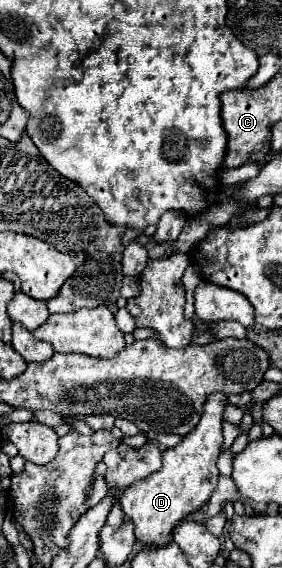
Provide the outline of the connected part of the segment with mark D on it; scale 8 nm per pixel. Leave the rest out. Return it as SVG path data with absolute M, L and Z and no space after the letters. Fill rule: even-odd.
M214 395L206 401L200 423L190 431L180 445L166 449L162 455L162 469L140 479L120 495L120 507L124 521L134 525L134 535L144 547L164 547L172 541L172 529L190 513L200 511L210 499L218 483L216 461L222 449L222 413L226 407L226 395Z

